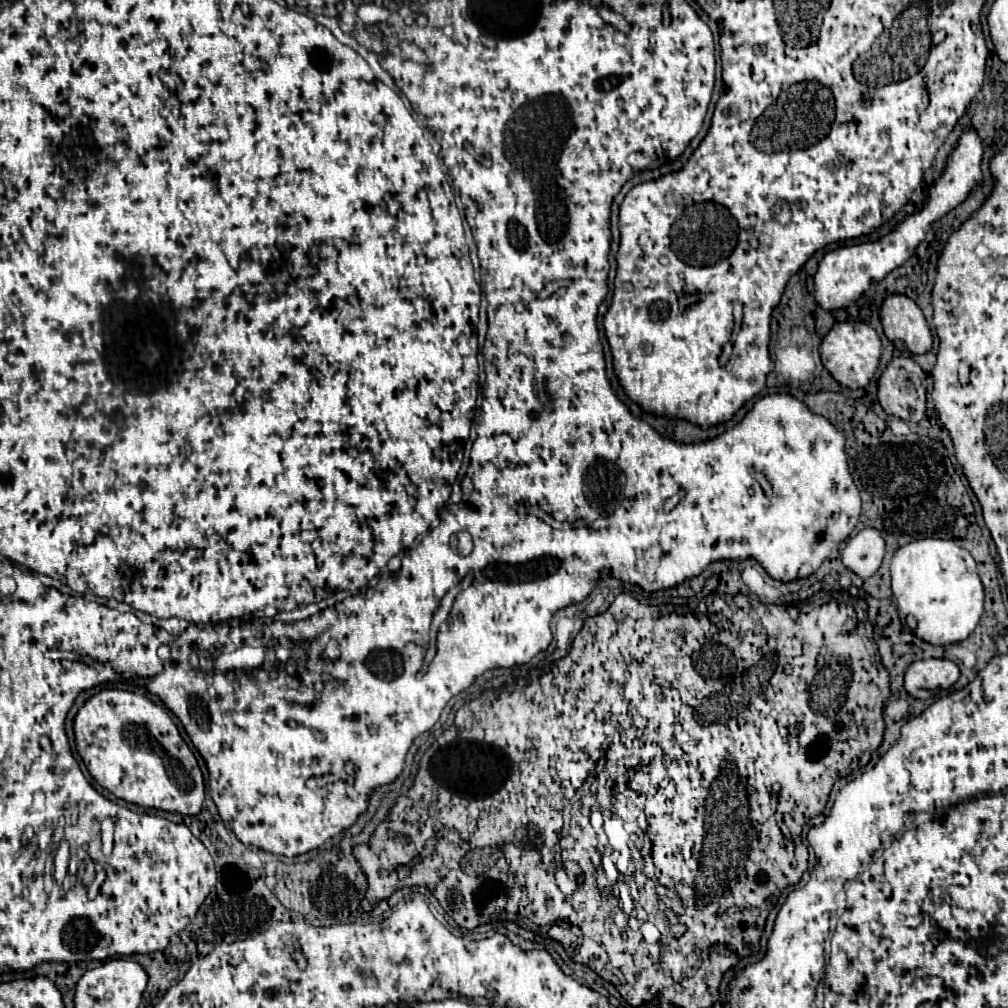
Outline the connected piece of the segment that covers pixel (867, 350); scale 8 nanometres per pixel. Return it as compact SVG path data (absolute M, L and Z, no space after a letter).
M841 322L831 328L821 344L821 360L829 374L845 388L865 388L873 374L877 372L881 358L881 340L877 332L863 322Z

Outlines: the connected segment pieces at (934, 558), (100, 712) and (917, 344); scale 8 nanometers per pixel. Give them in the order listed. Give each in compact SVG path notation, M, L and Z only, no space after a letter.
M923 538L899 548L891 562L891 589L892 600L899 610L901 622L905 622L905 618L911 614L917 620L917 628L913 630L913 634L929 644L949 646L965 640L983 616L983 584L977 574L977 564L967 550L959 548L951 540Z
M119 688L97 692L75 716L75 746L93 780L117 798L187 816L201 812L205 784L198 762L171 716L149 698Z
M889 296L881 306L881 322L885 336L911 354L925 354L933 346L933 334L921 308L905 296Z

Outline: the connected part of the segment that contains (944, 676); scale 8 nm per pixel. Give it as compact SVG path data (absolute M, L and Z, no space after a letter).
M931 658L931 660L917 660L905 672L905 690L909 692L909 696L925 700L925 698L935 696L941 690L949 690L957 682L957 678L959 678L959 668L951 660L935 660L935 658Z

